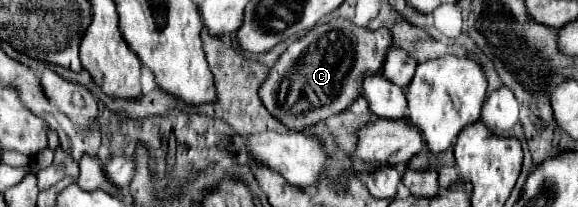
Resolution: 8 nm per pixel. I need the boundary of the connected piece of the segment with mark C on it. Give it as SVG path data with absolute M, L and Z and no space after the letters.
M331 19L317 25L293 41L281 59L273 65L259 97L267 111L289 129L303 131L331 115L347 109L363 91L363 79L383 69L385 55L391 47L391 31L357 27L347 19Z

